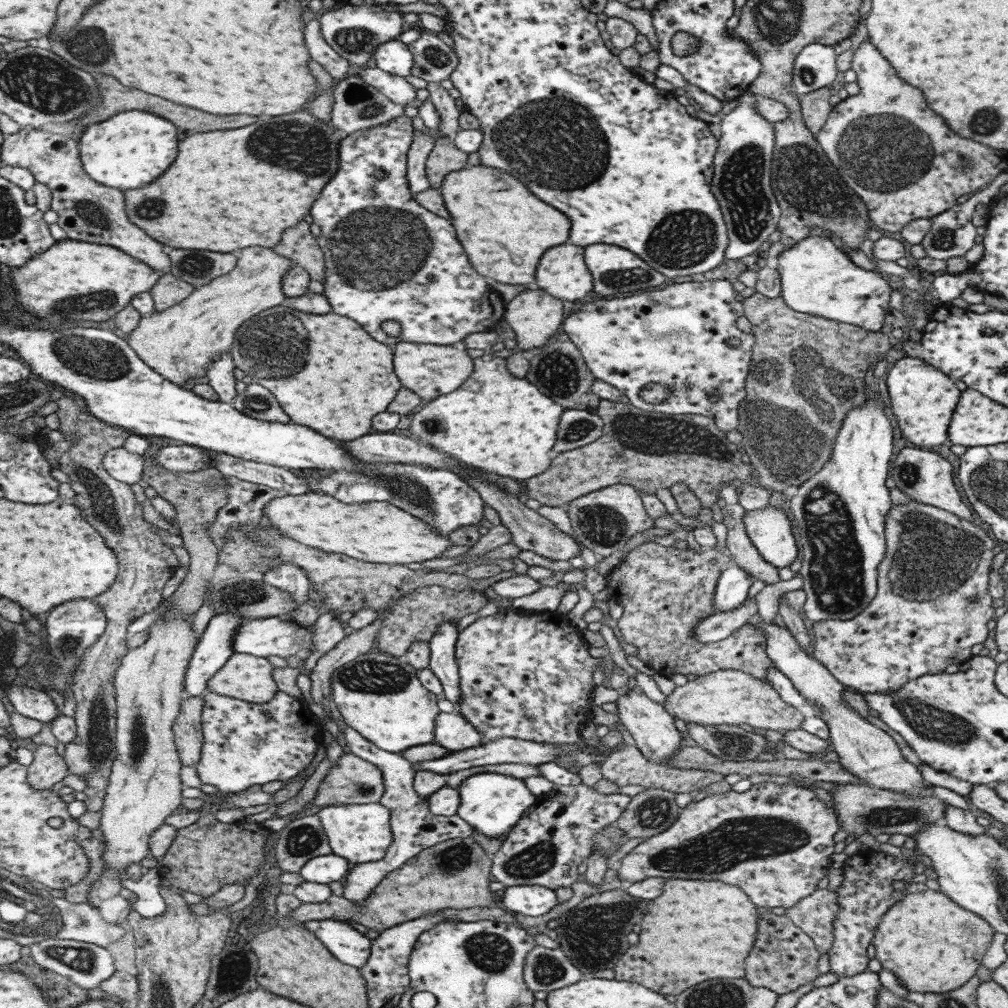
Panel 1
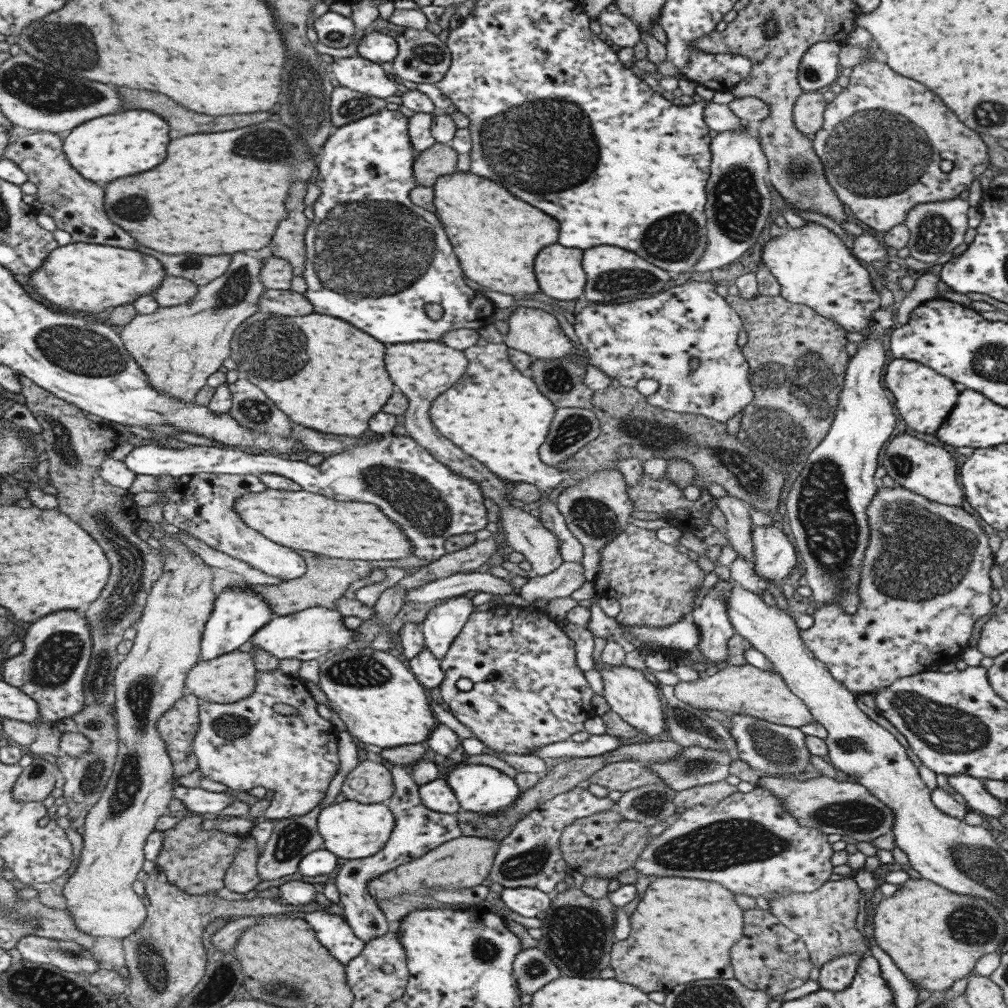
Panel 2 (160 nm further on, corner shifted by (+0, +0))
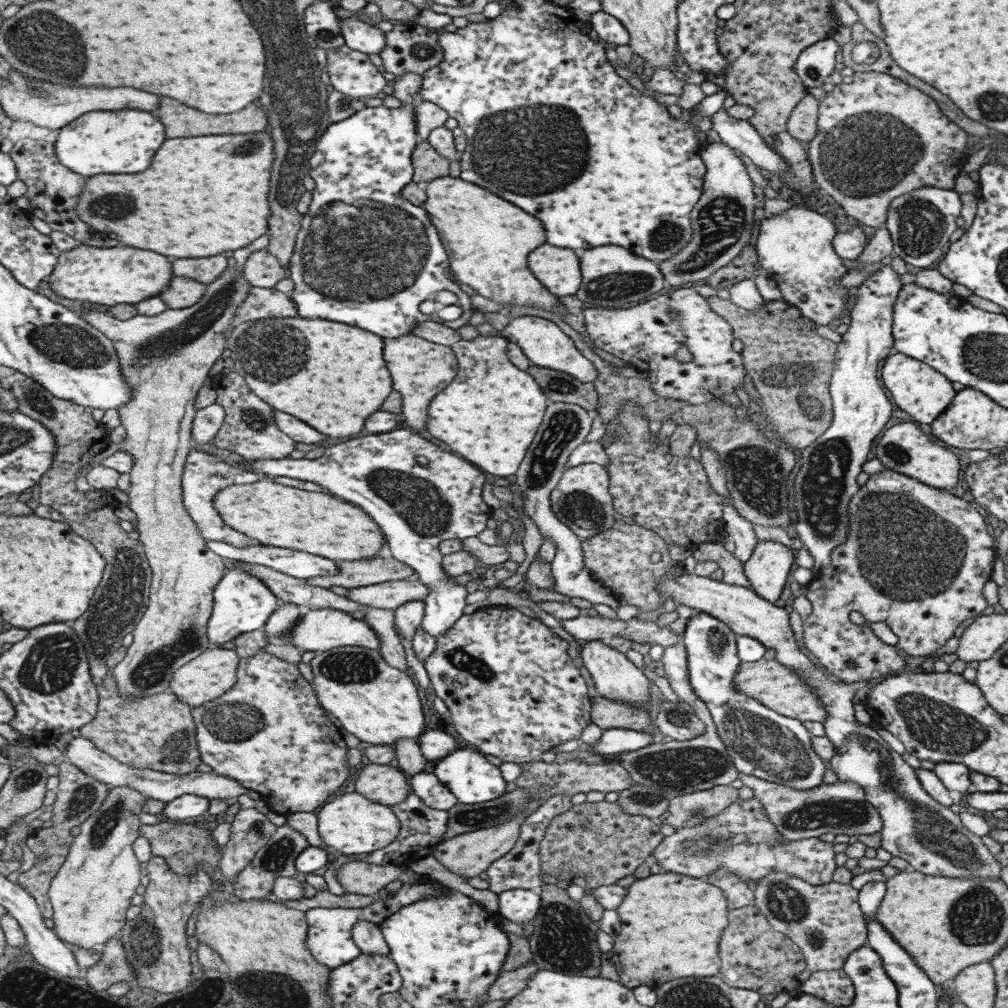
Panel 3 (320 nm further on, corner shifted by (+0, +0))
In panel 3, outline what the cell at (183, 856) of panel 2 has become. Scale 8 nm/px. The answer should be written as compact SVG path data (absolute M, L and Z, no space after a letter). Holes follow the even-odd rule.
M167 820L153 825L142 824L138 828L138 836L148 842L152 856L164 858L165 866L179 876L193 876L199 868L208 876L217 872L222 847L216 845L207 835L207 831L195 825L195 821L171 823Z

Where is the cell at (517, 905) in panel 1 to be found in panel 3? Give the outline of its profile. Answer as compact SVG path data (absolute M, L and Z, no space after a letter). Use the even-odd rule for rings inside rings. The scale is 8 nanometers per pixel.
M513 889L497 893L499 919L523 924L530 922L540 905L540 895L536 890Z

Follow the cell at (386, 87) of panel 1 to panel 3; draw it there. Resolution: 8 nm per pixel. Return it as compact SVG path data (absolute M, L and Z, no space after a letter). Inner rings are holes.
M344 44L338 47L325 51L324 81L338 93L355 98L374 97L377 92L381 92L387 81L367 55Z

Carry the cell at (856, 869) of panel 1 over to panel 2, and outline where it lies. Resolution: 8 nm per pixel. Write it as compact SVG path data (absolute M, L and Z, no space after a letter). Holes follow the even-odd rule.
M863 953L842 954L821 965L818 968L819 974L816 979L819 989L837 992L838 990L847 988L852 981L858 960L861 957L863 957Z

